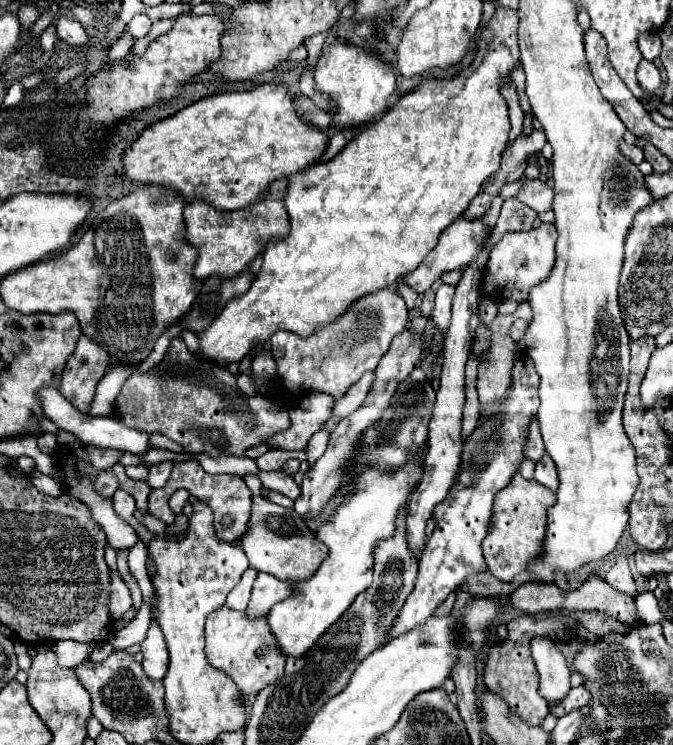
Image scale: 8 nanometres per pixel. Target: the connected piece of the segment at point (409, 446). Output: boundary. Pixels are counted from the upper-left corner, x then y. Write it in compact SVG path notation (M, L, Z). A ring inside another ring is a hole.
M416 367L410 377L398 385L384 417L362 433L350 469L344 475L352 489L348 493L336 493L342 503L334 509L330 519L314 531L316 541L328 547L326 559L312 577L294 583L290 597L270 609L270 629L286 655L302 657L314 641L342 617L354 597L368 589L374 571L374 547L378 541L394 537L398 511L422 481L424 453L428 451L428 423L434 401L436 391L432 381L420 367Z

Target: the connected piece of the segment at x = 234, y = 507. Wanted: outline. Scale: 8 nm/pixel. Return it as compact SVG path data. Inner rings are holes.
M198 461L176 463L174 471L172 471L172 475L168 479L168 483L162 489L152 489L150 497L148 497L148 509L150 509L150 513L156 515L156 517L160 517L168 525L174 523L174 511L168 507L168 499L178 489L188 489L190 495L198 497L200 501L204 501L214 511L216 533L218 533L220 539L234 543L242 535L242 531L246 529L246 523L250 519L250 497L252 497L252 493L250 493L248 485L244 483L242 477L238 477L238 475L210 475L210 473L206 473L198 465ZM224 517L232 517L232 523L230 525L222 525Z

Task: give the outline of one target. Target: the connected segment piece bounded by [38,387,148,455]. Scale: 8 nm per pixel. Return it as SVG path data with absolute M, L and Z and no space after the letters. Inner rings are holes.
M44 387L38 391L40 401L42 401L42 409L44 415L48 419L52 419L58 429L70 431L74 433L84 445L92 445L92 447L100 447L100 449L118 449L118 451L130 451L136 455L142 455L148 449L148 433L142 433L140 429L130 429L126 425L122 425L122 421L118 421L116 417L92 417L92 415L84 415L78 409L74 409L70 405L70 401L66 401L58 389L52 387Z

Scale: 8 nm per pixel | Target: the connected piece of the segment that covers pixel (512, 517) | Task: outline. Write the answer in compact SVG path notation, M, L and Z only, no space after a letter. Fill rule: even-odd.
M514 475L510 485L504 487L494 497L494 529L488 533L488 537L482 541L482 551L486 557L488 571L500 579L500 581L512 581L516 575L528 571L528 567L540 559L542 545L546 539L546 511L550 505L554 505L556 495L546 489L544 485L538 485L538 481L528 481L522 475Z

